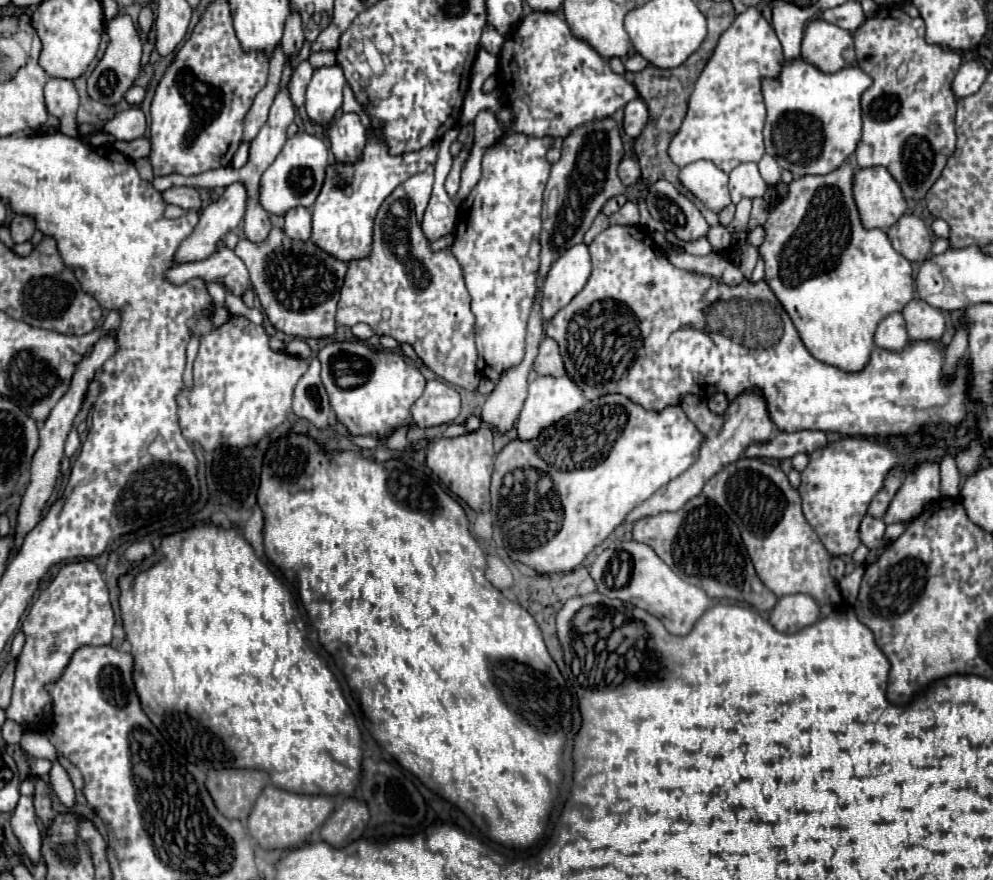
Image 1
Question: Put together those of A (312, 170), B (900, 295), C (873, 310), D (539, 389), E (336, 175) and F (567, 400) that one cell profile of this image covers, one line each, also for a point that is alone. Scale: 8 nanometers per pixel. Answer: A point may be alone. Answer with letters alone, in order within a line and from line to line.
A
B C
D F
E

